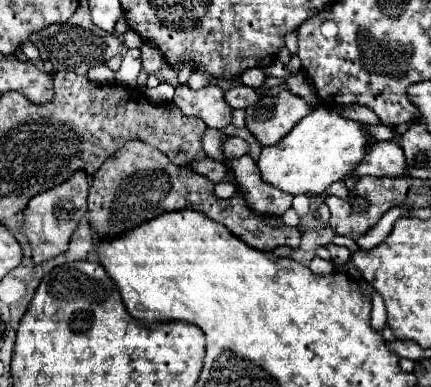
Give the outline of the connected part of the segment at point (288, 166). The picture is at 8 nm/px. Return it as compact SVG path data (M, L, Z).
M320 106L314 108L304 120L300 120L296 128L292 128L292 132L288 132L288 136L280 140L280 144L262 148L256 166L262 180L282 192L288 192L292 196L320 196L328 190L330 184L346 178L350 170L364 158L368 140L372 140L372 136L362 128L360 122L346 120L336 110Z

